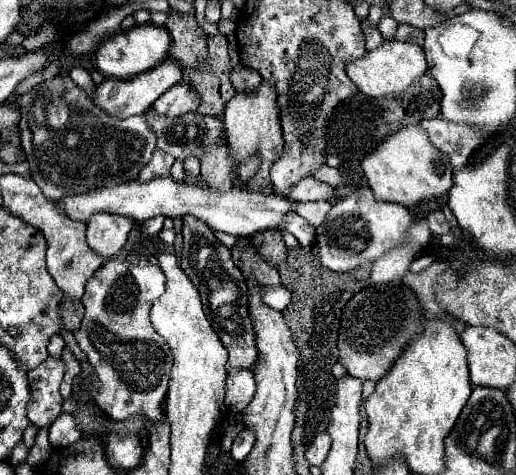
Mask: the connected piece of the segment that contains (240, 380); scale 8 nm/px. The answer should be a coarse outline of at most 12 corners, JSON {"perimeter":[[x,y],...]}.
{"perimeter":[[251,370],[227,378],[225,404],[243,412],[255,394]]}

